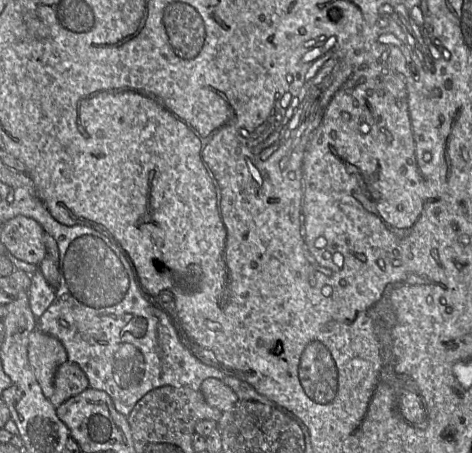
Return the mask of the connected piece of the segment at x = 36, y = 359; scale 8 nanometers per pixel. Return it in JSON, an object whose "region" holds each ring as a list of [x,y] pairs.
{"region":[[[36,327],[29,334],[28,359],[44,396],[49,399],[54,392],[55,372],[68,360],[64,345]]]}

